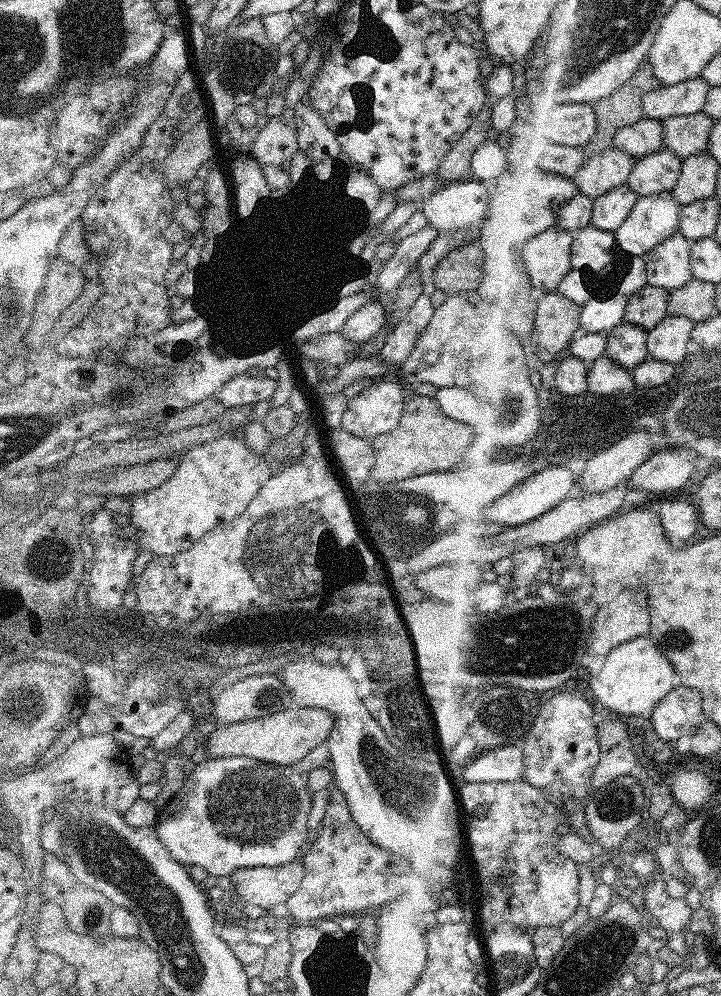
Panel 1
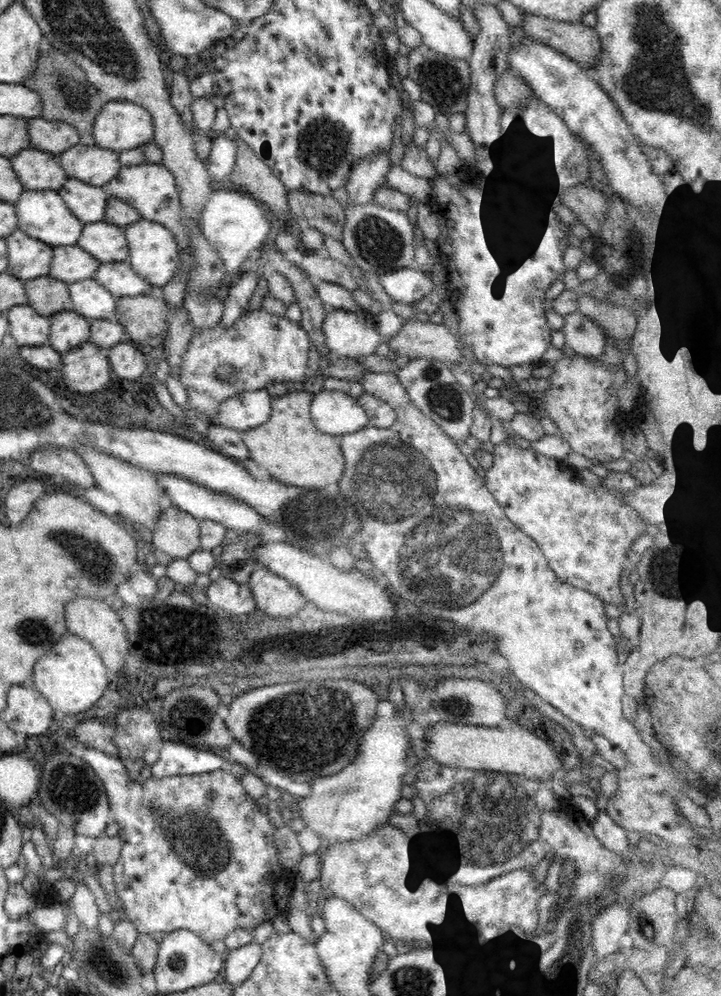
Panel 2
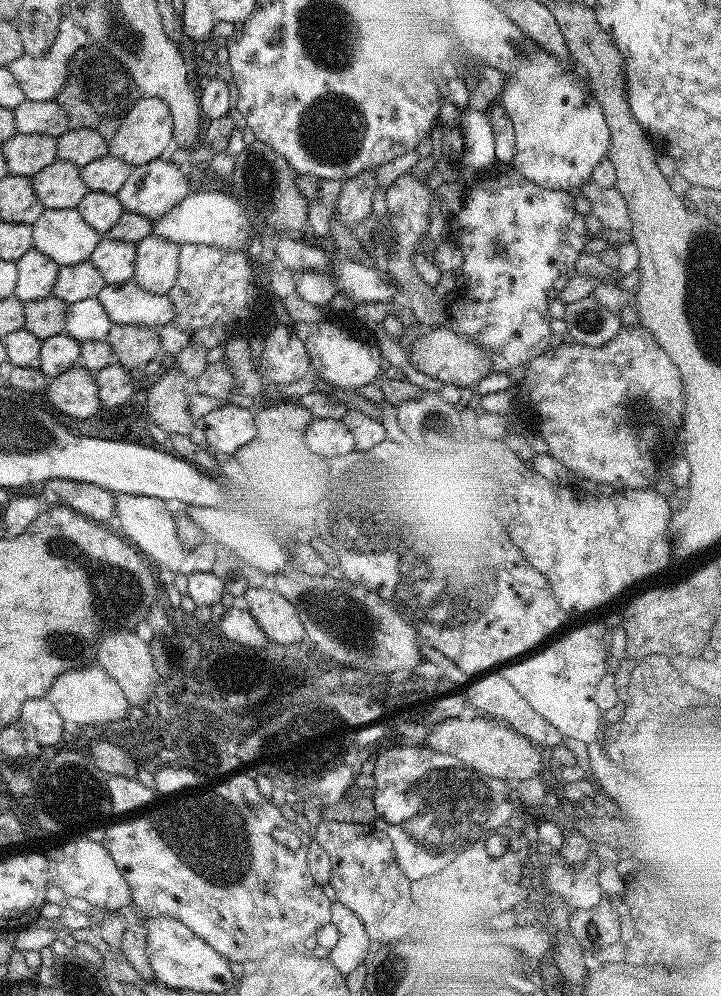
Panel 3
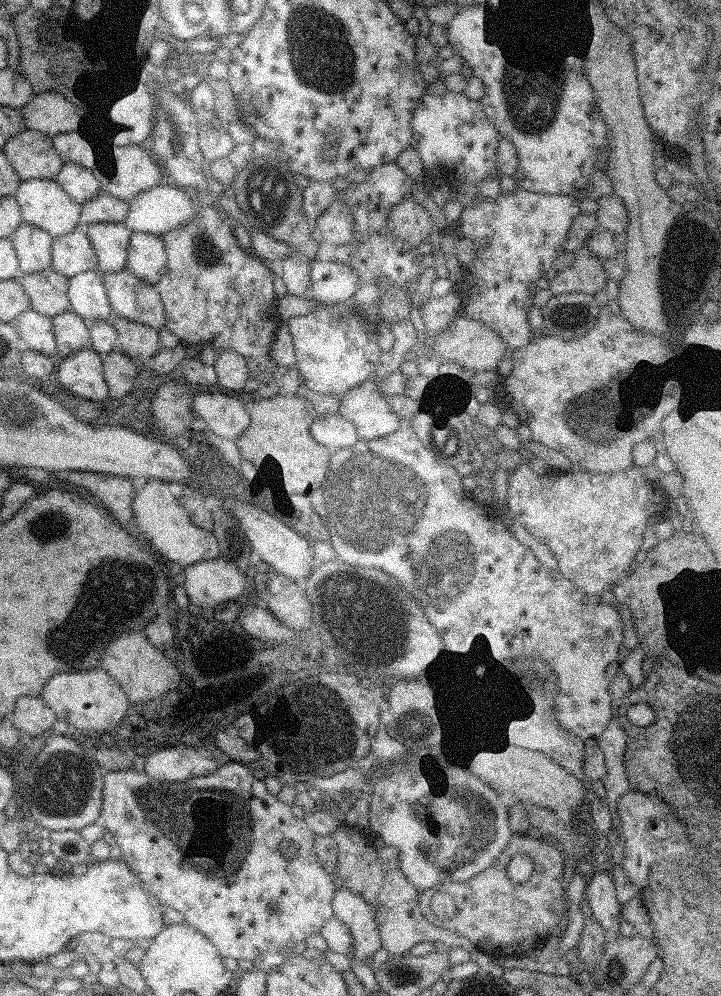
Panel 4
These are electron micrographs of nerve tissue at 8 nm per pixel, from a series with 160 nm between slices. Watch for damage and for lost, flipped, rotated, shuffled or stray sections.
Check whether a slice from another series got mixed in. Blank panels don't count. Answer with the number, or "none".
none

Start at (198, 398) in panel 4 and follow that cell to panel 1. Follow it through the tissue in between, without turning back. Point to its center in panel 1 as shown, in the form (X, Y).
(455, 402)

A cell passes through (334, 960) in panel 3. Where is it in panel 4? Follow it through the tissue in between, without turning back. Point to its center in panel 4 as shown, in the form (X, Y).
(353, 911)

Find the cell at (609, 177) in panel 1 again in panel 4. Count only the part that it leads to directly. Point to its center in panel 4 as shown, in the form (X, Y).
(76, 148)

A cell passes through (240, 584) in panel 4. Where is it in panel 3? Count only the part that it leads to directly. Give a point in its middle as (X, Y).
(205, 589)

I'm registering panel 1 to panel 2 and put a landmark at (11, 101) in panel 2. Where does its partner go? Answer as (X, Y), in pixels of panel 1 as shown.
(688, 98)

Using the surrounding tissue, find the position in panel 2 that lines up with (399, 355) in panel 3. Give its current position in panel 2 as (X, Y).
(409, 342)

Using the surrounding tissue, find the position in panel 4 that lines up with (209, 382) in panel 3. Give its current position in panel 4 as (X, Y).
(209, 369)

